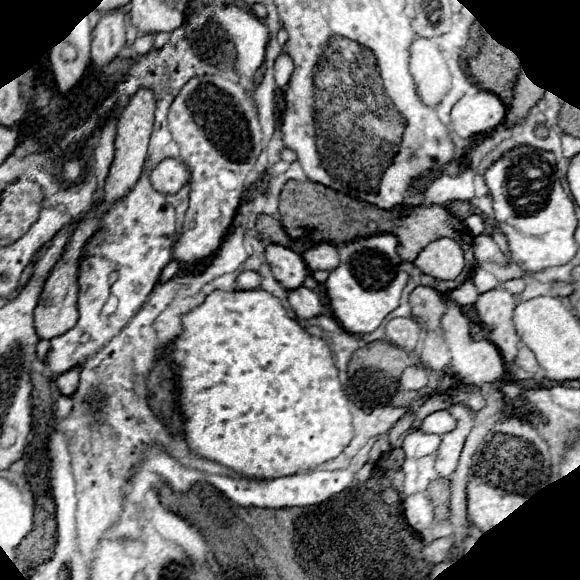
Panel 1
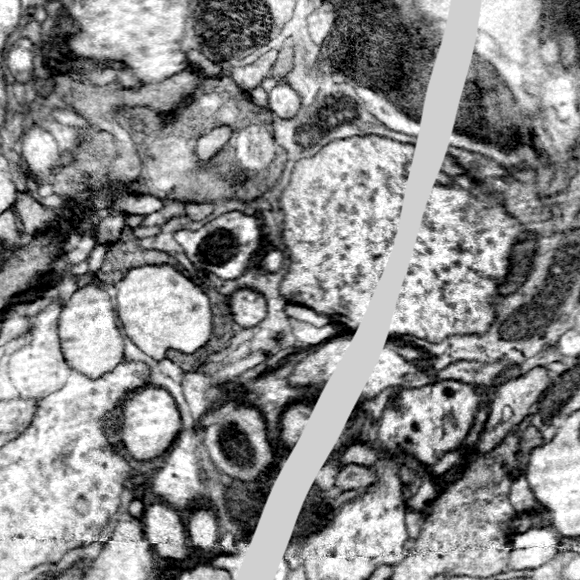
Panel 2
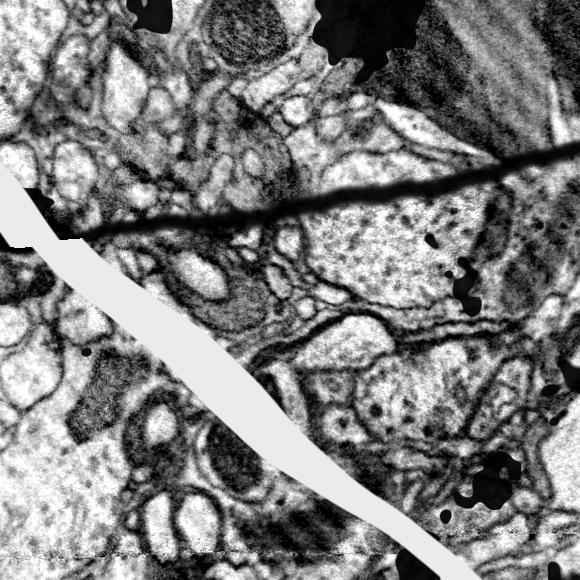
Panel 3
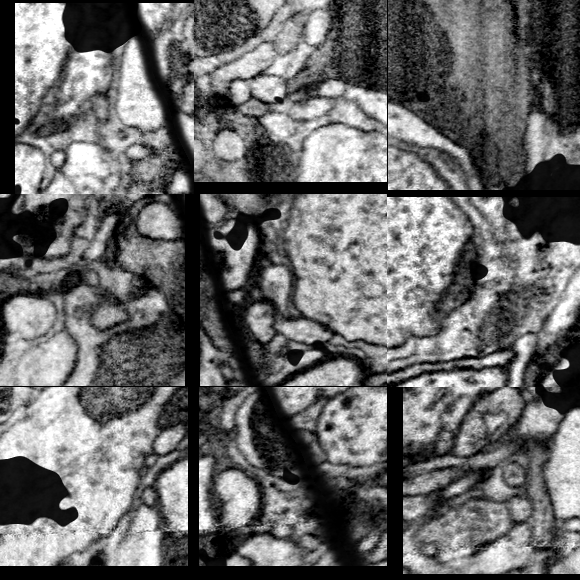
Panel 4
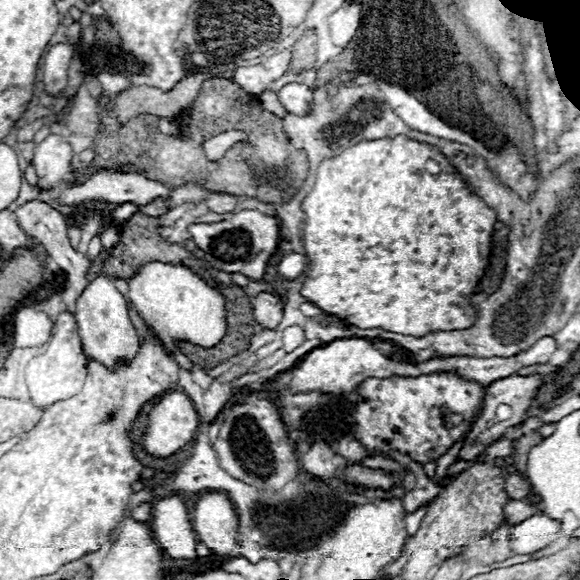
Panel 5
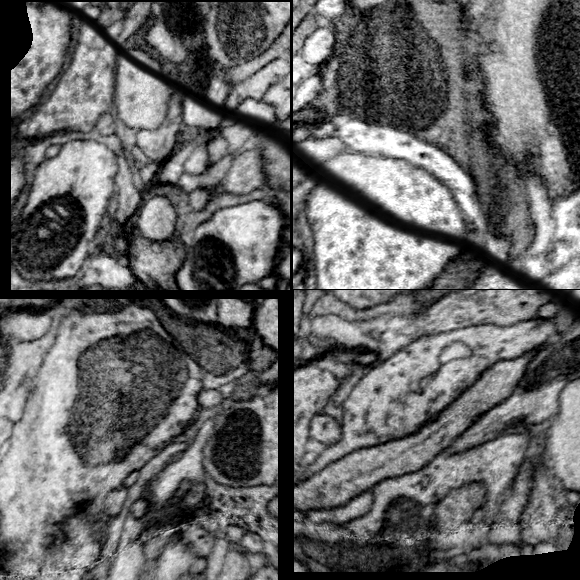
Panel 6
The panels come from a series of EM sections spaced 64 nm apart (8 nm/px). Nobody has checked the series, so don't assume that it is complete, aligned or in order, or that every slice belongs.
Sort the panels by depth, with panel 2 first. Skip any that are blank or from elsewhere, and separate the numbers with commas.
2, 5, 3, 4, 1, 6

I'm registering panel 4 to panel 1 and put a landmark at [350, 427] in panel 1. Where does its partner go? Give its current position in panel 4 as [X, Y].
[311, 142]

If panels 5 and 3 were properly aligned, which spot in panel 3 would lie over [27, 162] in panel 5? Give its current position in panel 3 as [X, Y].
[48, 163]

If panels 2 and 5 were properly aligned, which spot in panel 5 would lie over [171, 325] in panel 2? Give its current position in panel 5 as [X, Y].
[188, 323]

